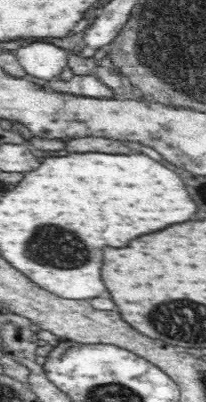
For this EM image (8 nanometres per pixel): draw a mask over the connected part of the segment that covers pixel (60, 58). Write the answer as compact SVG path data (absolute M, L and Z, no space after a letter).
M33 42L29 46L19 48L16 57L25 69L27 77L46 83L63 72L69 53L53 44Z

